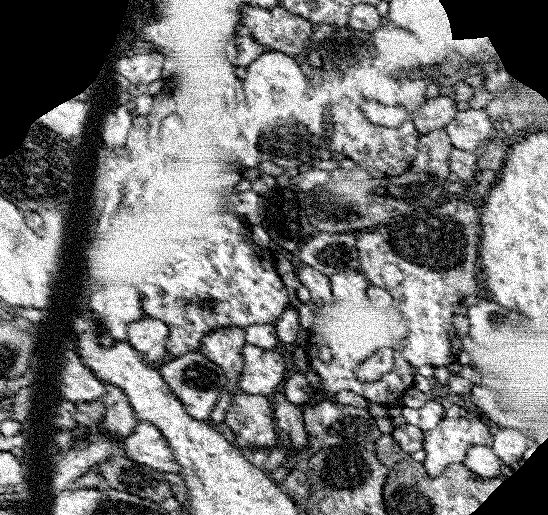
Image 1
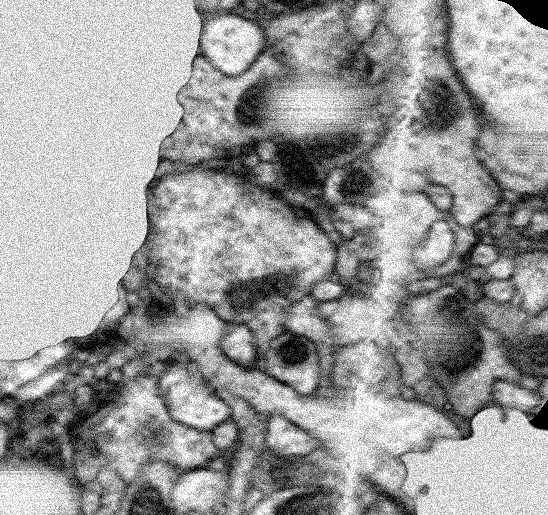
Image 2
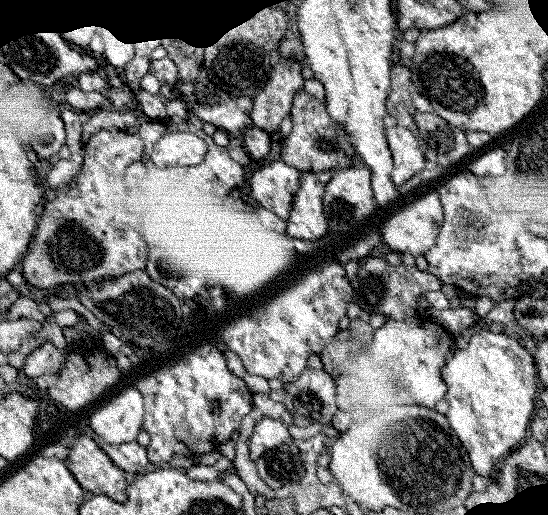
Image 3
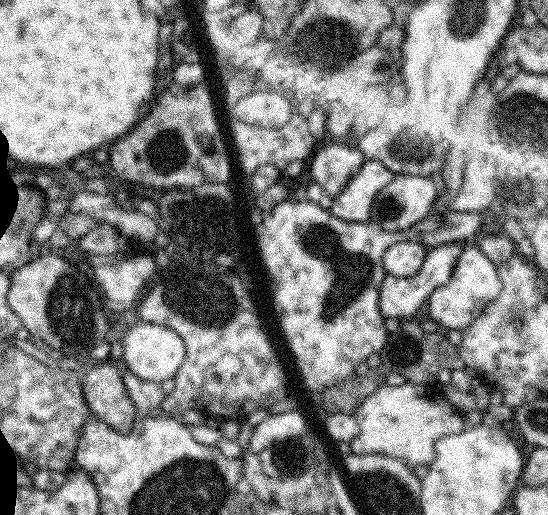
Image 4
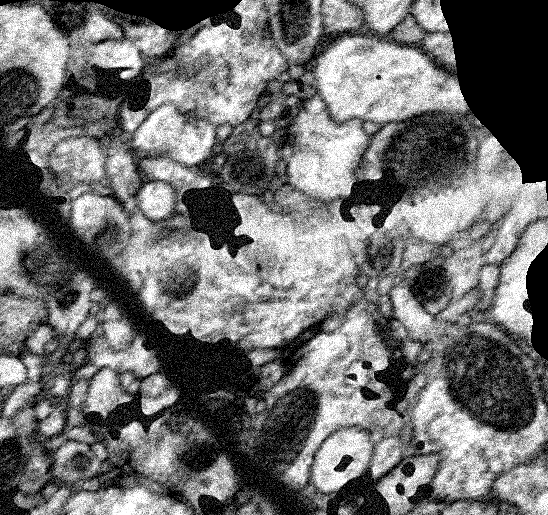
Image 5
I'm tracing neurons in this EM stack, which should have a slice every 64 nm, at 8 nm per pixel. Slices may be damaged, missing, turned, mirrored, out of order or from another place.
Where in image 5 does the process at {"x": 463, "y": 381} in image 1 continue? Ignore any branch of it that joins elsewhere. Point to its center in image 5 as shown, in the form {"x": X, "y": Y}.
{"x": 54, "y": 423}

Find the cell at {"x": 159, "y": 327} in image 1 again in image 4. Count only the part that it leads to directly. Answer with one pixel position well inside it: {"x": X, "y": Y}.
{"x": 401, "y": 260}

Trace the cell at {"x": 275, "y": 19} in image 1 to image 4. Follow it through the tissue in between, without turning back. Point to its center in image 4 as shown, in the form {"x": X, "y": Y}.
{"x": 104, "y": 388}

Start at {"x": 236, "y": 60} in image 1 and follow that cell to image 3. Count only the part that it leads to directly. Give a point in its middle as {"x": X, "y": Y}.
{"x": 131, "y": 457}

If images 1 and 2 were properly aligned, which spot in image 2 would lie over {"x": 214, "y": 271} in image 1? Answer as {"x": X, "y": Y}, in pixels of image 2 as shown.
{"x": 261, "y": 251}

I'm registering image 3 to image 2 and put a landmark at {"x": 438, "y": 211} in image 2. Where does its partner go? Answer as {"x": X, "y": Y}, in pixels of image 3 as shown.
{"x": 148, "y": 169}

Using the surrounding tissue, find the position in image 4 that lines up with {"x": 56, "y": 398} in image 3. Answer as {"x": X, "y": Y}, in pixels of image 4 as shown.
{"x": 89, "y": 277}

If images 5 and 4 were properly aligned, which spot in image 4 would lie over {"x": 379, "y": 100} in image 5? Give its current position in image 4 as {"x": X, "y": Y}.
{"x": 447, "y": 483}

